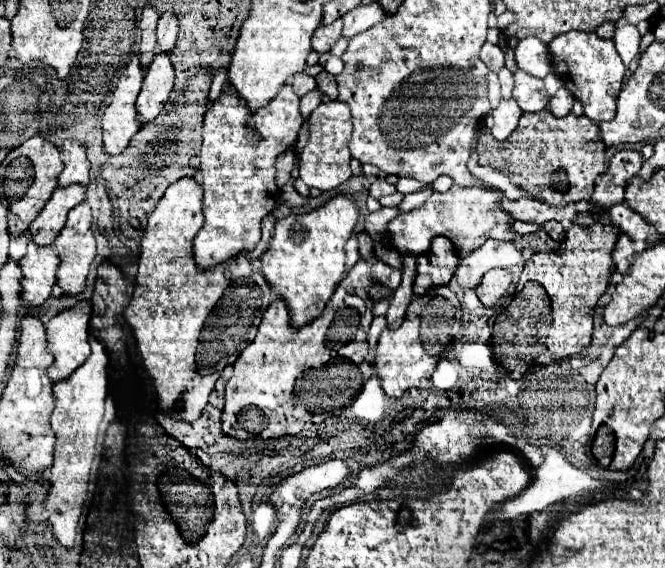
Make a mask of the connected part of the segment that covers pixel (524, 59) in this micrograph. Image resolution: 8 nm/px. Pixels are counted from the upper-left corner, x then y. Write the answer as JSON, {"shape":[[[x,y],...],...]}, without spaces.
{"shape":[[[527,37],[517,43],[515,61],[517,61],[519,69],[523,69],[539,79],[543,79],[551,71],[547,45],[541,43],[537,37]]]}

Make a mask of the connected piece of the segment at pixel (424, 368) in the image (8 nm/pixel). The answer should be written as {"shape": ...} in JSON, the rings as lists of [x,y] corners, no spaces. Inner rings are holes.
{"shape":[[[419,317],[405,319],[397,331],[391,327],[385,327],[379,343],[377,343],[377,353],[375,353],[375,367],[377,367],[377,377],[381,377],[383,391],[389,397],[401,397],[403,391],[411,388],[423,388],[421,379],[430,379],[437,363],[435,355],[429,355],[423,347],[423,341],[419,337]]]}

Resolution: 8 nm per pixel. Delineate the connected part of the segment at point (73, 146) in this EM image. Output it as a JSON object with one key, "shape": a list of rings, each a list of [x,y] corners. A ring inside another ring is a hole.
{"shape":[[[67,139],[61,147],[61,157],[65,163],[65,169],[59,175],[61,185],[69,183],[83,183],[89,185],[89,159],[87,159],[87,147],[75,139]]]}

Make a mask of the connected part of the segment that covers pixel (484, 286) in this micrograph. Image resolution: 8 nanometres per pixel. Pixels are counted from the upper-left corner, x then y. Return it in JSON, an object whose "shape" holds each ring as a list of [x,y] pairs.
{"shape":[[[493,269],[489,273],[485,273],[485,279],[477,285],[475,293],[481,299],[481,303],[485,307],[493,307],[501,301],[501,297],[507,293],[511,285],[511,275],[505,269]]]}

